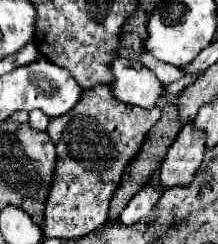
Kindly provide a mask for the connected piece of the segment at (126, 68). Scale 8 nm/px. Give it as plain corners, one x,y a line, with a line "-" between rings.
116,57
112,61
112,73
116,77
112,83
114,95
128,105
152,109
164,97
164,83
140,61

